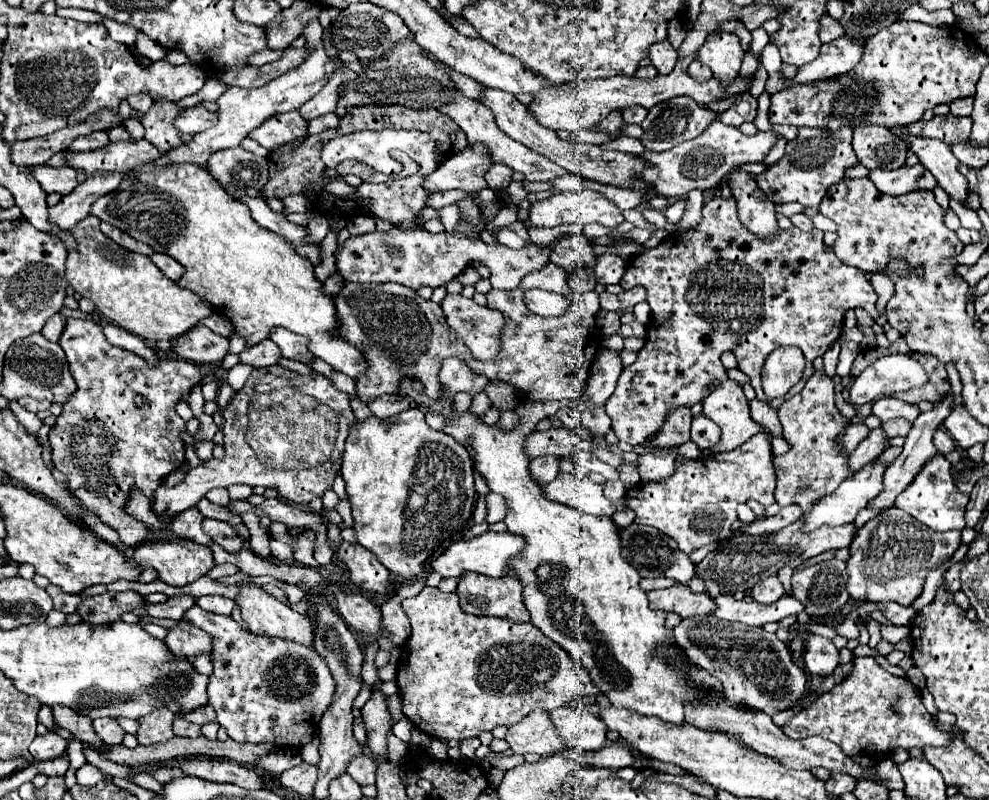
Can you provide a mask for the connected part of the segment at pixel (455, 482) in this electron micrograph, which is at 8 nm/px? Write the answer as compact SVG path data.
M416 408L384 422L374 416L358 420L346 438L342 478L352 504L356 542L372 550L402 582L422 576L434 548L450 542L472 520L476 498L472 458L450 434L432 430Z

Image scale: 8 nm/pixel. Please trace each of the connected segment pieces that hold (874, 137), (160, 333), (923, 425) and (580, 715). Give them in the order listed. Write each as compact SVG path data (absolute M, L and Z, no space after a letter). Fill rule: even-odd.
M858 126L854 130L854 152L868 170L896 170L906 160L904 142L882 126Z
M86 216L72 228L72 234L78 250L68 252L66 280L80 296L90 298L108 322L154 344L158 340L172 342L200 324L202 318L214 314L214 308L204 298L168 280L148 256L130 252L106 238L98 218Z
M946 394L942 400L938 400L938 402L934 404L932 410L922 412L922 414L914 420L914 426L912 426L910 434L906 436L902 454L884 470L884 476L882 476L882 492L866 506L868 510L872 510L872 512L882 512L882 510L886 510L886 508L892 508L892 506L894 506L894 500L896 500L896 496L898 496L898 492L902 492L902 490L914 480L914 474L922 468L922 462L930 460L930 458L938 452L938 450L934 448L934 444L932 444L932 434L934 434L934 430L940 426L940 422L950 416L952 404L954 404L954 396L952 396L952 394Z
M560 706L550 710L550 722L564 742L578 750L600 750L606 746L606 724L590 708Z

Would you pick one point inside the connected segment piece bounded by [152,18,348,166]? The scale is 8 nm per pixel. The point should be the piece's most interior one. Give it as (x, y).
(240, 110)

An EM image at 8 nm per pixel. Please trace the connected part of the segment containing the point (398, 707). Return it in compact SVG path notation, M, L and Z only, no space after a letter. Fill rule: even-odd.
M392 694L392 696L386 696L386 702L388 702L388 712L392 714L392 720L398 722L398 714L402 714L402 702L400 702L400 696L398 694Z

